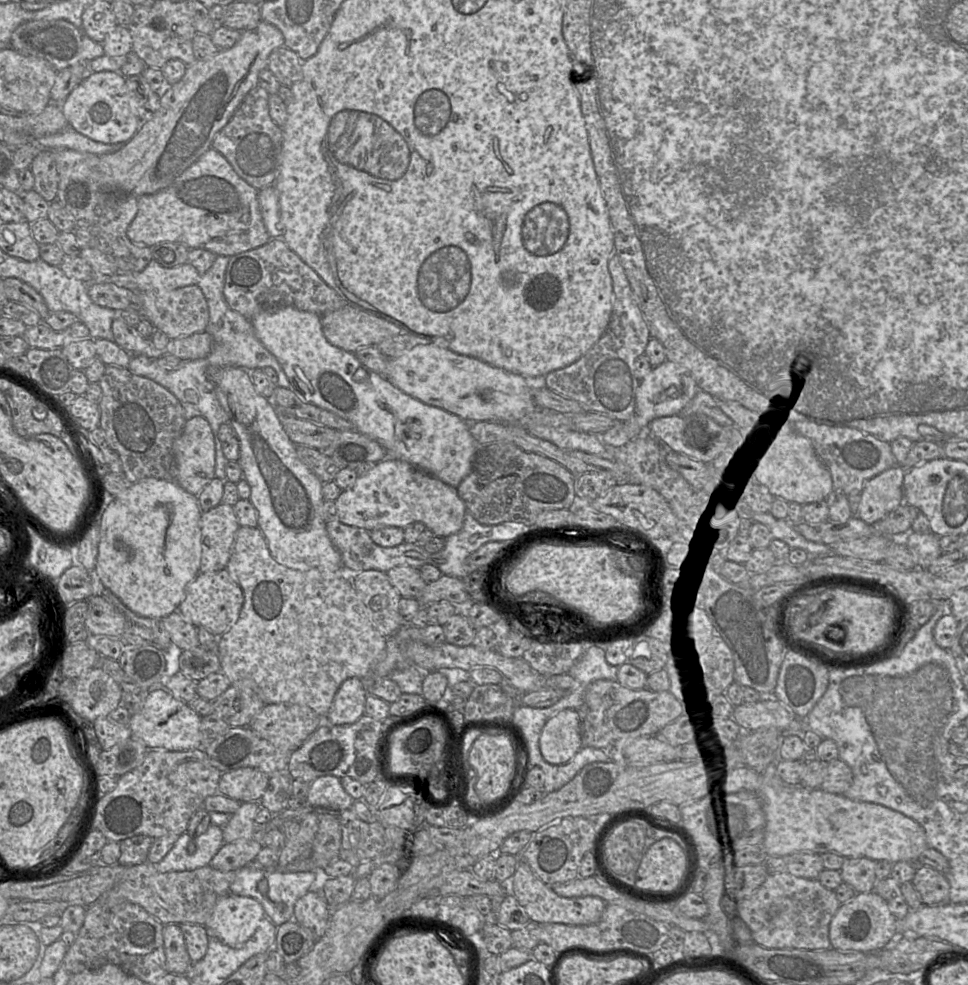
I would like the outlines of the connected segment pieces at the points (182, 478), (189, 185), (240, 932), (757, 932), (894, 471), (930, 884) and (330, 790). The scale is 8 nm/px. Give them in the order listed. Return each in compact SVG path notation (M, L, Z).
M200 416L186 421L181 434L173 443L175 481L187 492L198 495L215 478L217 436L209 422Z
M212 147L169 186L138 197L138 211L127 230L127 236L140 246L151 247L164 241L176 241L190 249L203 248L216 255L229 257L260 247L272 239L261 217L258 191L241 178L228 160Z
M227 894L221 897L205 927L210 936L215 937L230 947L241 947L255 934L263 919L268 919L262 905L253 898Z
M782 872L769 874L757 891L737 901L737 915L748 926L753 941L763 947L826 950L831 948L829 925L840 906L835 891L824 887L818 879L801 878Z
M895 465L870 479L859 495L860 503L853 517L873 525L901 506L905 472L902 466Z
M919 865L911 882L919 892L923 905L948 902L950 884L945 873L929 866Z
M322 776L309 784L306 801L315 810L349 810L354 799L344 790L341 781L335 776Z

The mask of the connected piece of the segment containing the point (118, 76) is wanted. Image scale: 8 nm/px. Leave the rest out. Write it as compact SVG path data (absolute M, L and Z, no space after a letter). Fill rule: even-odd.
M88 72L84 79L70 92L61 103L61 110L68 125L78 133L105 144L126 143L139 129L139 119L130 109L127 102L125 76L120 72Z

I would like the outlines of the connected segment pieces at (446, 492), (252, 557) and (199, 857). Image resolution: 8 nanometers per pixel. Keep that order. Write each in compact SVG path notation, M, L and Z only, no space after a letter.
M400 460L378 462L335 500L337 520L371 531L384 527L405 528L421 522L434 536L447 538L463 527L466 506L457 489Z
M240 526L235 534L234 544L230 559L225 568L231 577L241 587L244 602L236 623L224 634L218 636L218 657L220 671L228 678L230 684L241 680L252 682L252 690L264 701L265 704L295 704L310 709L313 713L323 718L326 723L327 714L332 706L334 697L341 684L353 677L367 677L373 667L384 656L388 638L381 635L371 624L365 605L351 580L351 573L345 571L332 578L324 578L319 571L293 570L278 563L270 554L264 534L258 527Z
M210 824L200 835L183 833L168 854L153 866L160 873L192 871L209 866L224 844L222 828Z

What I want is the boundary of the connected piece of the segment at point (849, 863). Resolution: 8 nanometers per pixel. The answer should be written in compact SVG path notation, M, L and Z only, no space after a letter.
M867 857L846 858L840 869L843 882L850 884L858 893L872 892L877 882L876 861Z

